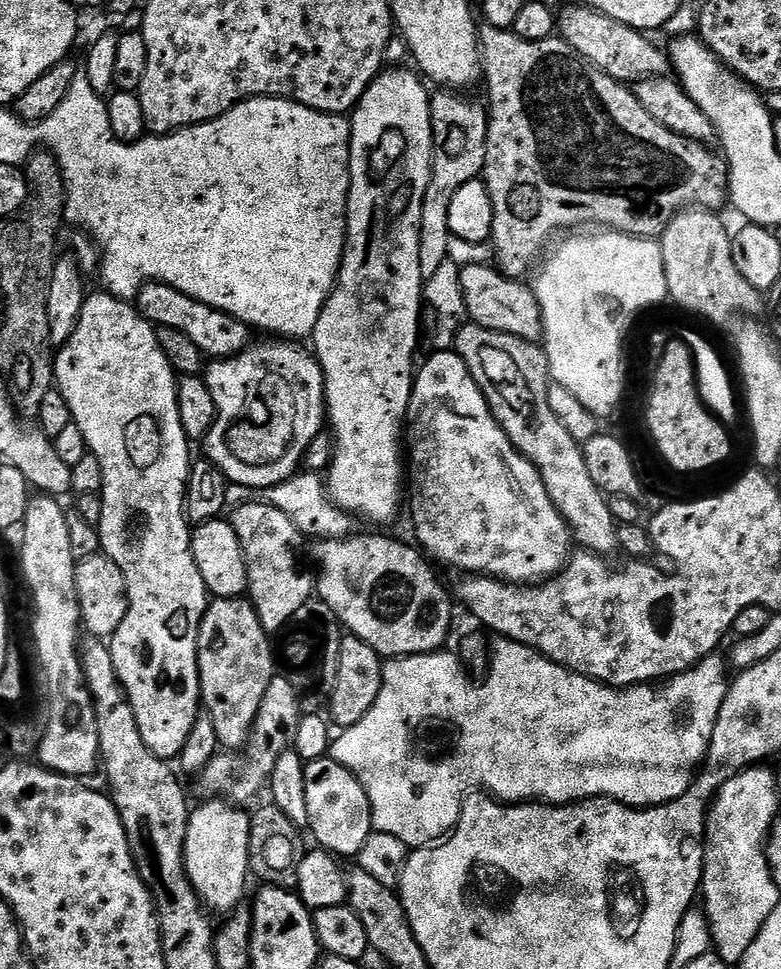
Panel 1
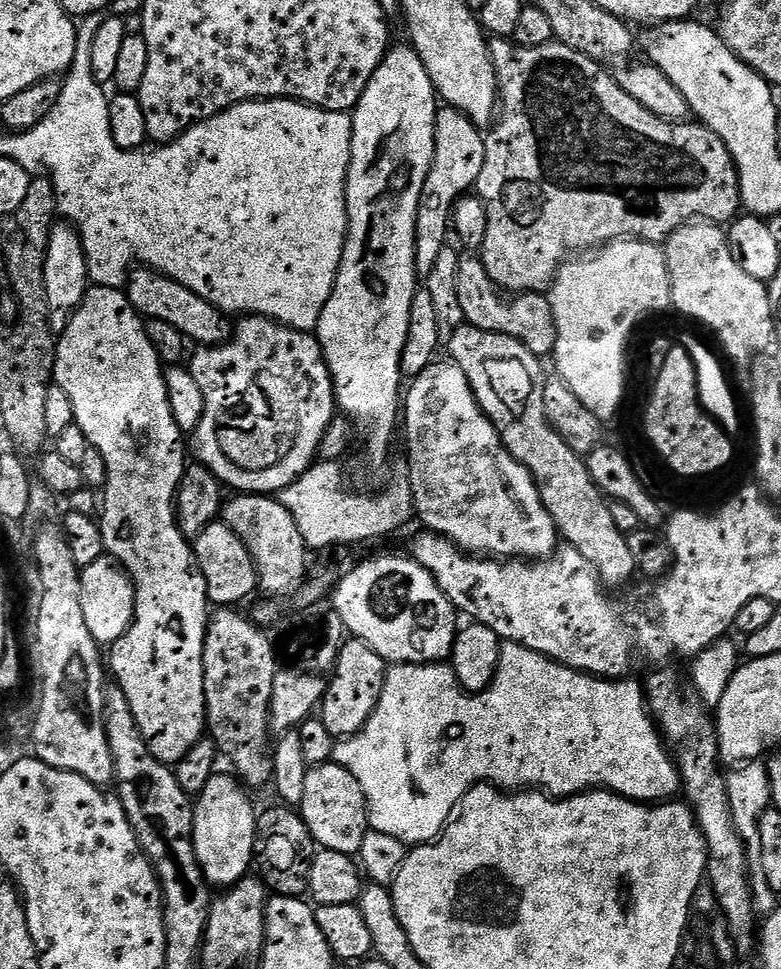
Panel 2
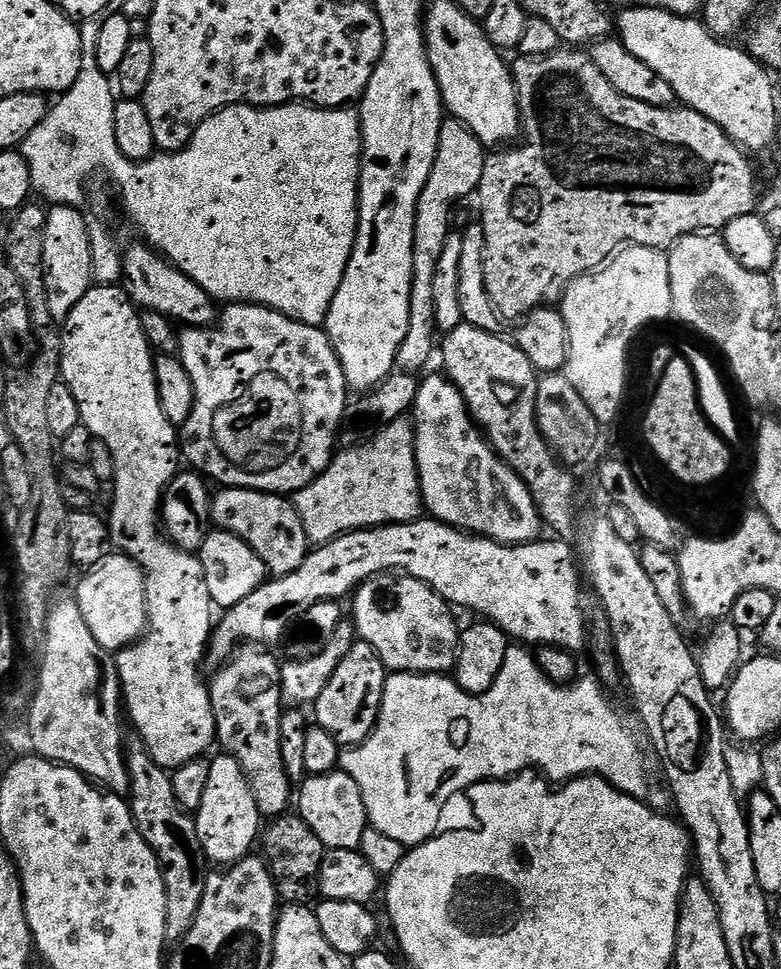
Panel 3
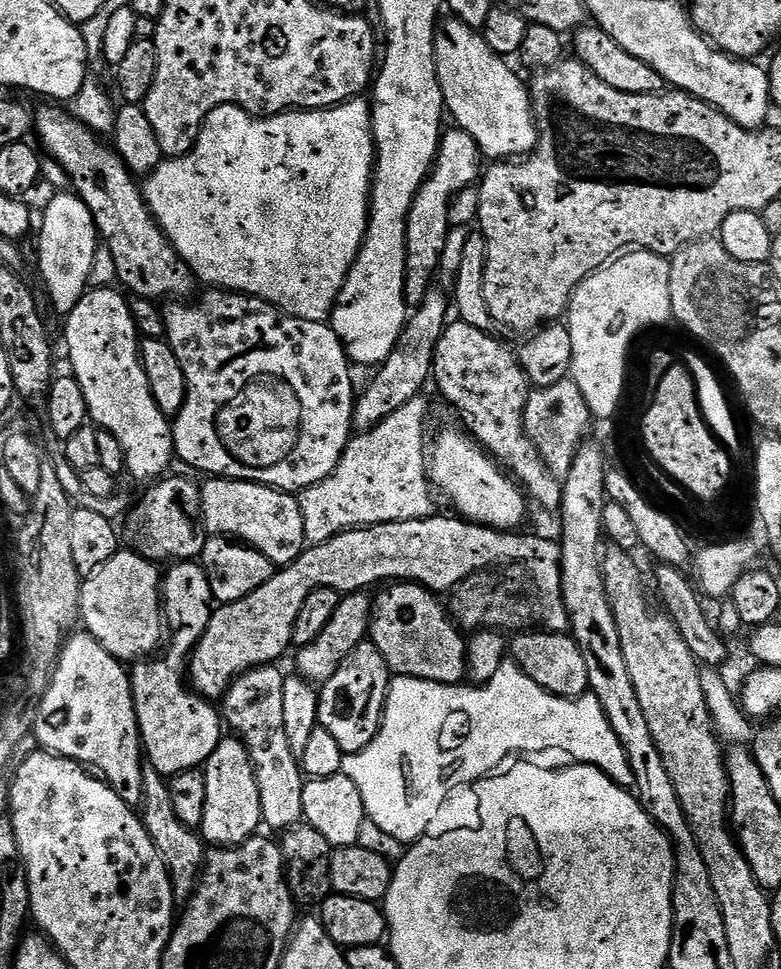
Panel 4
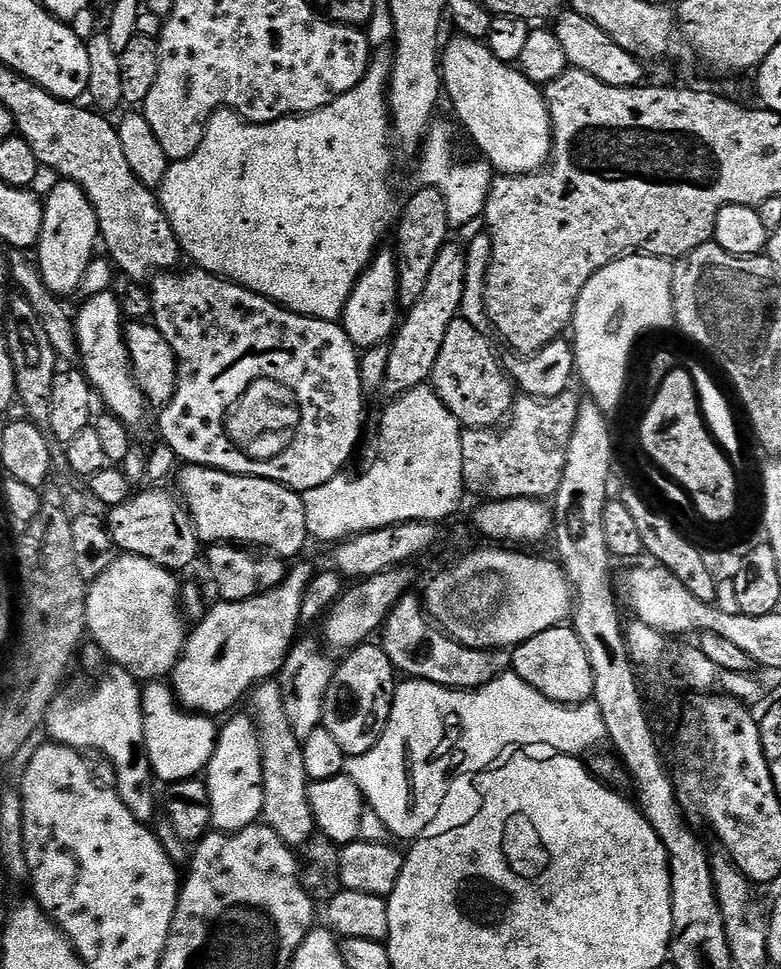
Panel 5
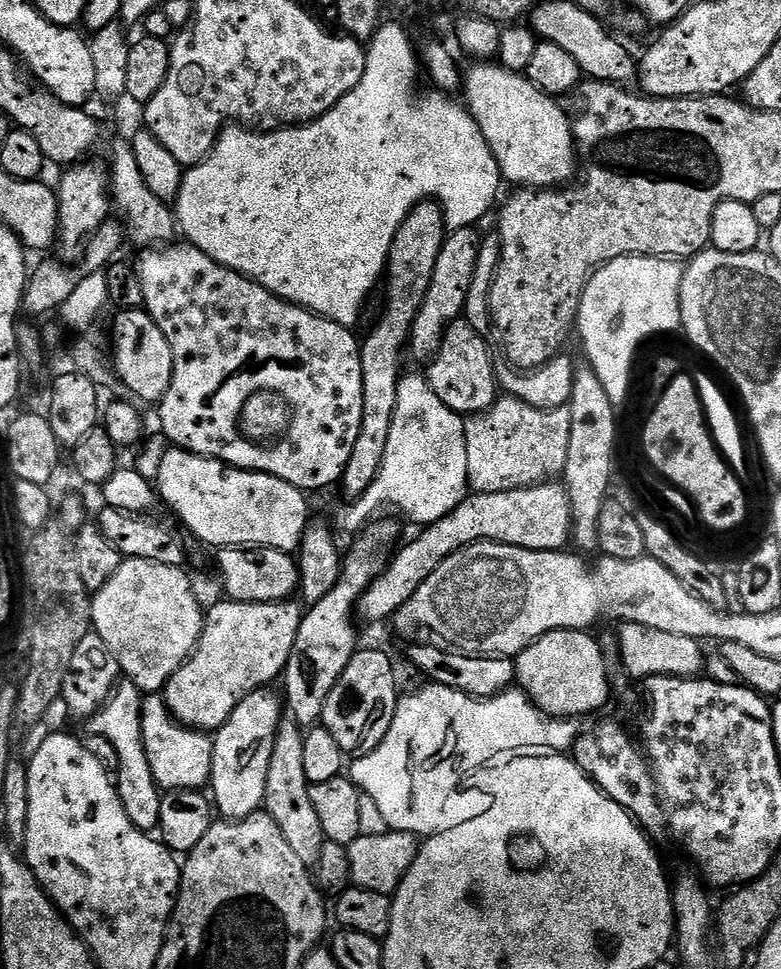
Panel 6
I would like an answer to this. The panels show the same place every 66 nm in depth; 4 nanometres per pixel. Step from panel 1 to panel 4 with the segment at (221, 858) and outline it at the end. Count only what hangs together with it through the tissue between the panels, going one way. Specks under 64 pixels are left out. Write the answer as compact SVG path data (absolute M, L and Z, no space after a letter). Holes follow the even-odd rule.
M235 738L221 739L220 745L210 754L202 768L206 778L206 814L198 829L209 845L233 848L257 835L261 827L260 799L254 766L246 746Z

